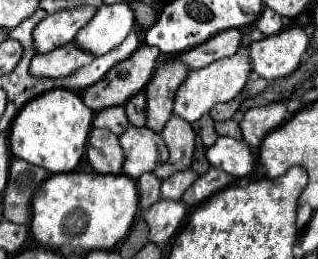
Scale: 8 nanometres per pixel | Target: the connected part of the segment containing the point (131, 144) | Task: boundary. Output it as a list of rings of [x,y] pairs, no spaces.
[[[129,125],[127,131],[119,137],[119,141],[125,151],[123,173],[133,179],[141,177],[147,171],[153,171],[155,159],[157,159],[157,165],[169,159],[169,149],[161,133],[155,133],[149,127]]]

